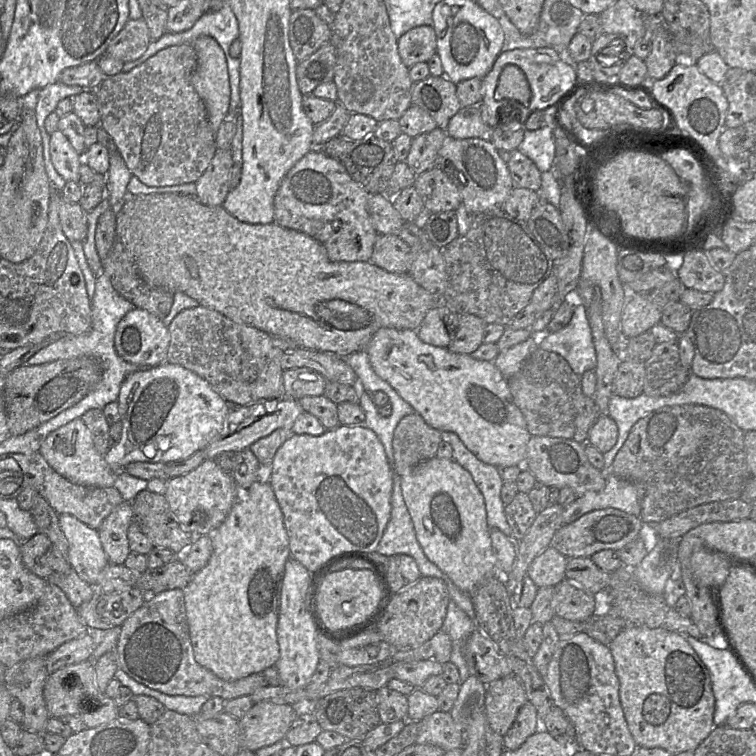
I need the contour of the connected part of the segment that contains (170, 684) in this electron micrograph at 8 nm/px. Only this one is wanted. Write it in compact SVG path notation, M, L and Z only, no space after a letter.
M183 589L149 595L144 604L121 625L116 651L120 669L138 683L167 695L208 695L230 700L250 696L258 688L268 685L260 673L235 681L224 681L196 662L190 642Z

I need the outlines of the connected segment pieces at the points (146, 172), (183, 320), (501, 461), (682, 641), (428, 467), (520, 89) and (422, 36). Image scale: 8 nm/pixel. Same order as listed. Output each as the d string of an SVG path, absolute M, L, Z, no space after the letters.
M192 45L170 46L129 72L108 76L95 90L101 114L100 126L113 138L132 175L149 187L196 183L217 150L205 104L191 83L196 68L197 56Z
M204 306L181 311L169 324L168 329L170 343L167 351L167 362L181 365L195 372L209 382L224 400L245 406L261 399L270 400L285 397L282 383L284 370L280 365L283 351L274 346L273 336L270 334L253 326L237 323Z
M380 328L365 349L374 372L389 383L425 422L441 431L456 433L481 461L494 466L524 466L527 444L532 437L520 409L514 404L505 378L492 361L451 352L423 342L416 330Z
M628 626L607 646L619 681L619 699L629 731L638 747L662 748L673 754L694 751L715 728L715 697L707 668L686 639L676 632Z
M436 456L421 462L408 475L401 476L401 490L416 538L426 557L448 575L460 590L472 594L484 578L500 575L487 524L484 497L472 475L457 461Z
M515 65L505 66L499 77L495 99L528 104L530 98L530 86L523 71Z
M418 26L397 40L401 61L407 68L417 63L427 63L437 53L436 33L432 26Z

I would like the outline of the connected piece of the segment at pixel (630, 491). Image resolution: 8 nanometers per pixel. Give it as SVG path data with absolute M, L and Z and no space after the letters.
M607 473L606 485L601 491L588 491L564 509L562 525L572 523L591 511L606 508L615 508L639 517L640 489L630 481Z

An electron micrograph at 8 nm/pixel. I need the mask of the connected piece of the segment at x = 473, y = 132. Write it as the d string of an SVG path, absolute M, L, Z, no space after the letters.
M479 106L462 107L449 121L446 133L455 139L488 138L493 128L481 118Z

